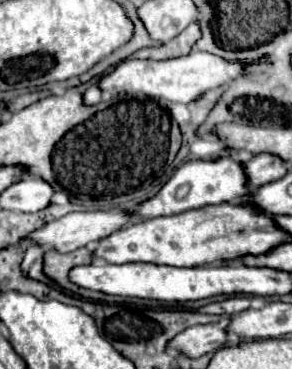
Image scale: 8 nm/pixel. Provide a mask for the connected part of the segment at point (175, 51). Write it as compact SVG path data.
M197 21L191 23L179 37L171 39L169 43L161 45L161 47L149 47L149 49L139 49L135 51L131 57L137 59L173 59L173 57L181 57L187 55L191 45L199 39L199 25Z

